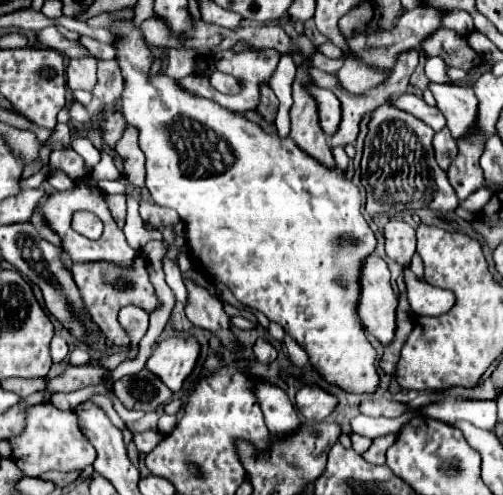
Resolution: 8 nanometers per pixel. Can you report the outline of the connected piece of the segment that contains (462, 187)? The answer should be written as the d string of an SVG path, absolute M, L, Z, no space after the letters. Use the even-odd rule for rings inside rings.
M459 142L459 154L455 158L455 164L451 164L447 176L461 202L467 200L467 196L471 196L473 192L485 188L479 158L479 146L467 146L467 142Z

